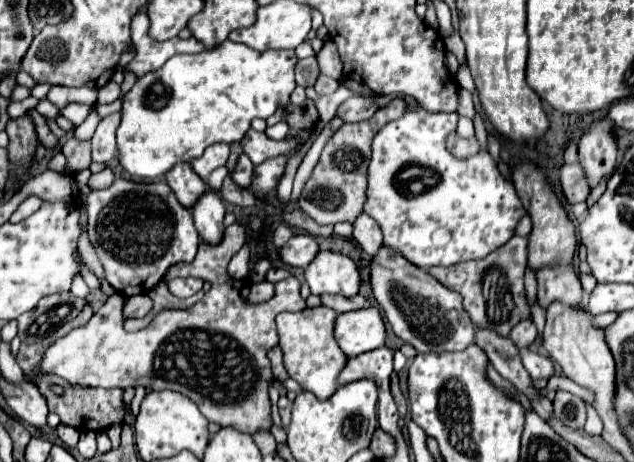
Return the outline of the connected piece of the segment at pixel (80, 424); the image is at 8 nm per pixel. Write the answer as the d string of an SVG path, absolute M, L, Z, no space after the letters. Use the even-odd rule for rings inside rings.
M41 375L35 377L37 385L41 387L41 393L45 395L47 399L47 405L49 405L49 411L57 413L61 417L61 423L69 425L69 427L75 427L79 431L103 431L115 423L123 423L125 419L125 411L123 411L123 401L121 401L121 391L115 387L115 389L81 389L81 387L71 387L69 383L63 383L63 379L59 379L57 375ZM53 385L61 385L63 387L63 395L57 397L51 387Z

